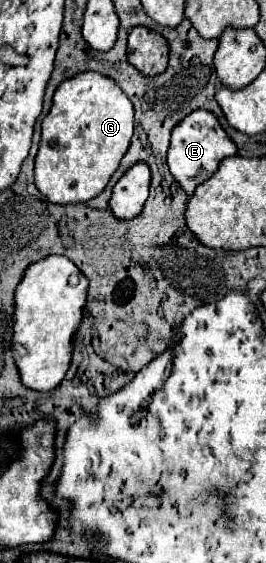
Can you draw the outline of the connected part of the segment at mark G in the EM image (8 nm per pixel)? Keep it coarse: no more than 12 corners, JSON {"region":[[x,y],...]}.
{"region":[[102,74],[64,80],[42,122],[36,188],[98,196],[134,130]]}

